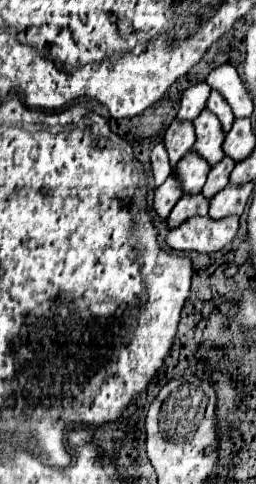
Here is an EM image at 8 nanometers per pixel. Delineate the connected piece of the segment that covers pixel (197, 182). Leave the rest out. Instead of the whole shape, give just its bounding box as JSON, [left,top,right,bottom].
[176,150,210,194]

